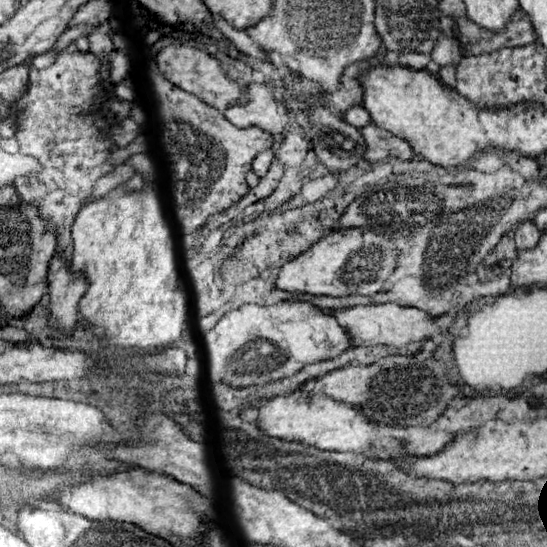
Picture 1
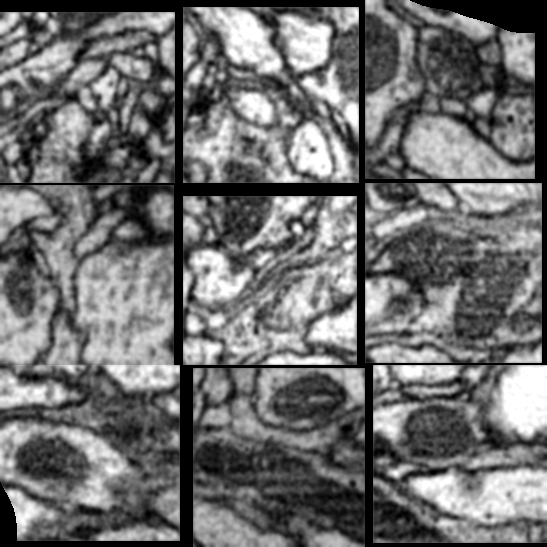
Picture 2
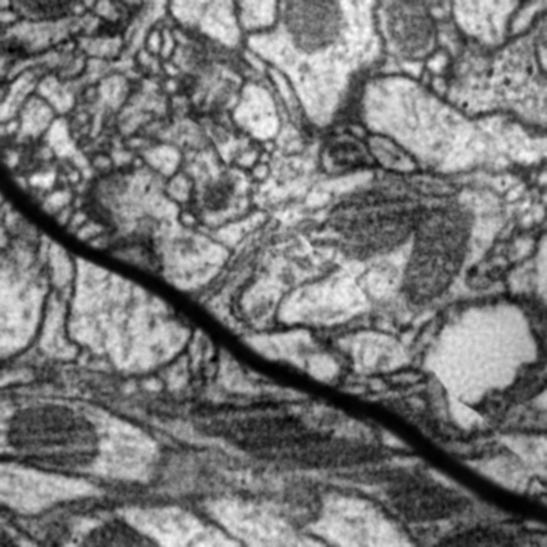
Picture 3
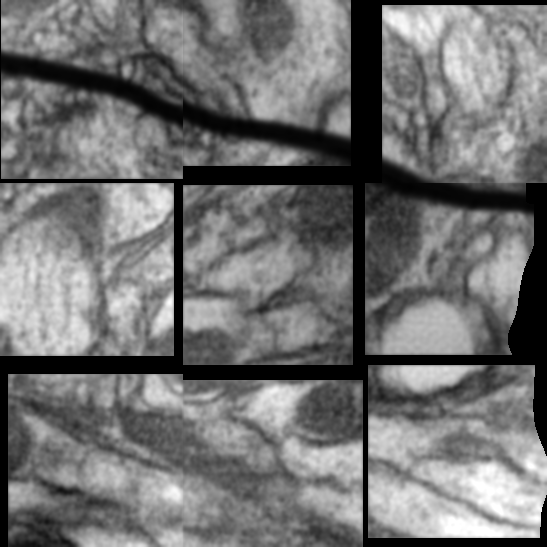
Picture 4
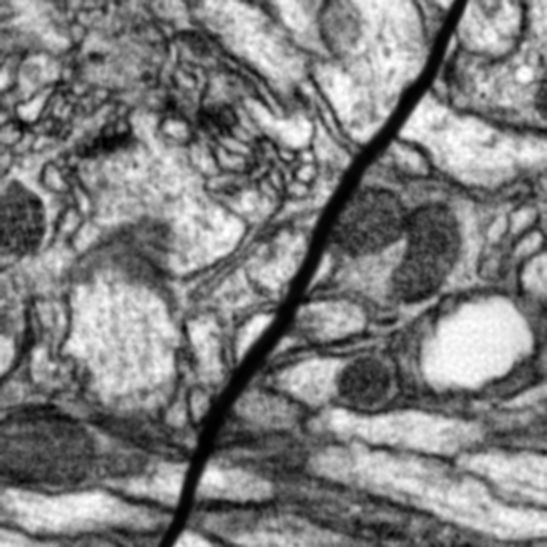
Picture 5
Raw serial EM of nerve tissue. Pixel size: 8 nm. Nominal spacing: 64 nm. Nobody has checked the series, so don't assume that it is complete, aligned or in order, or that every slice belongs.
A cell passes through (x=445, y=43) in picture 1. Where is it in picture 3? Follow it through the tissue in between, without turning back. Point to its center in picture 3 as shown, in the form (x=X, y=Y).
(x=438, y=64)

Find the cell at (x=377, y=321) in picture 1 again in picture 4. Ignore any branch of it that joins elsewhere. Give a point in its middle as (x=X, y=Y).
(x=300, y=328)

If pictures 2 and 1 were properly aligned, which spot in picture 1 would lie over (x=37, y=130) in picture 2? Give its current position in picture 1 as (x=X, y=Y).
(x=25, y=83)

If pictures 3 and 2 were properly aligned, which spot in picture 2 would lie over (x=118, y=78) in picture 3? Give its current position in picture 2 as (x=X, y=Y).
(x=149, y=95)

